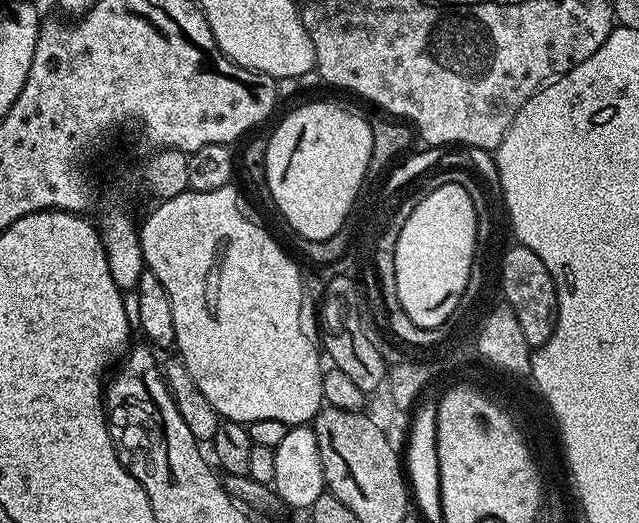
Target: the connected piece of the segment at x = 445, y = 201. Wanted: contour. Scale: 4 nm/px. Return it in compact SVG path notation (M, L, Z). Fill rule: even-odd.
M448 183L432 191L410 210L396 239L394 274L400 307L420 329L438 328L466 296L465 287L477 245L477 213L468 191Z

